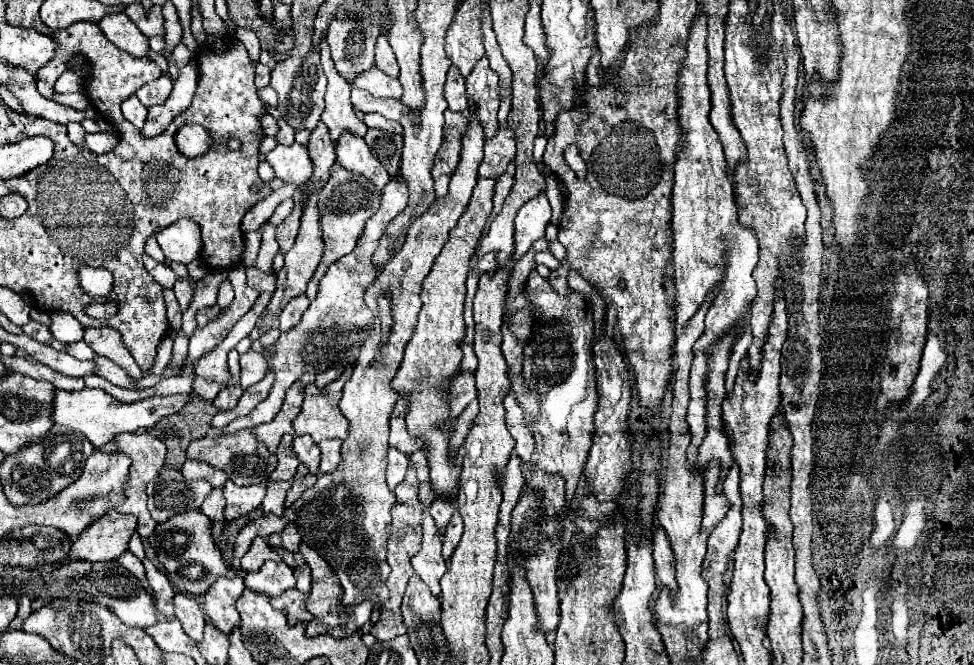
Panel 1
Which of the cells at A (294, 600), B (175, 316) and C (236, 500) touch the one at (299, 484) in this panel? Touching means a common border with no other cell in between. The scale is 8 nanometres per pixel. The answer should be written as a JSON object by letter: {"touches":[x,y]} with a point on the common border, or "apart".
{"A":"apart","B":"apart","C":"apart"}

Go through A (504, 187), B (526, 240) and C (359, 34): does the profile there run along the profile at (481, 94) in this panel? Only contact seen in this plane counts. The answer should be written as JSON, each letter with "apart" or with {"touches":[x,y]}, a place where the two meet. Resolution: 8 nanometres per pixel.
{"A":"apart","B":"apart","C":"apart"}

